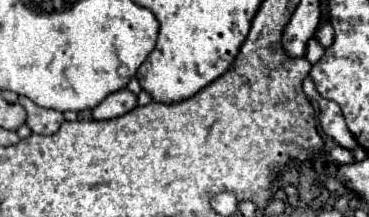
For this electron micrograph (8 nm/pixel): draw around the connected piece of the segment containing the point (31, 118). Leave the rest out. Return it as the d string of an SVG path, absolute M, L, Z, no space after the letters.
M20 96L20 104L24 106L28 118L26 118L26 124L30 126L32 132L36 134L54 134L60 124L64 122L64 116L62 112L58 110L48 110L48 108L40 108L36 106L30 98L26 96Z

